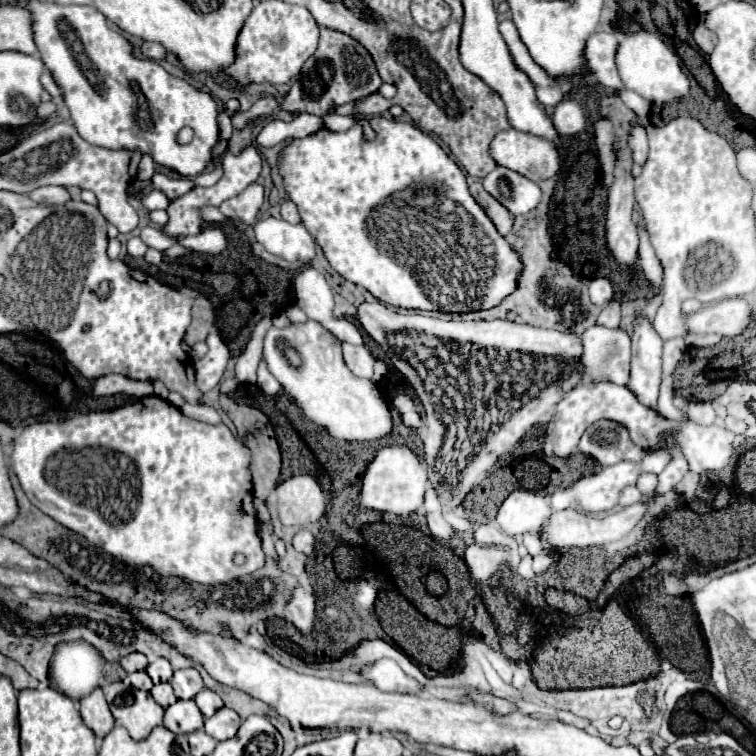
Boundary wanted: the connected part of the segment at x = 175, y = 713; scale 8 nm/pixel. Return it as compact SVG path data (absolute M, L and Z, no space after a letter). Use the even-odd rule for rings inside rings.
M178 700L166 708L164 726L174 734L190 734L204 726L204 716L194 700Z

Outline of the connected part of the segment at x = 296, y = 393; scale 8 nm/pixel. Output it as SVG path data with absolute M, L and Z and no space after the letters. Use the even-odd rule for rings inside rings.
M308 320L308 324L292 324L288 328L272 326L264 336L262 356L272 376L296 400L302 412L318 426L324 426L330 436L350 442L368 442L392 432L392 416L378 388L370 380L360 380L352 376L342 360L338 338L318 322ZM284 344L300 354L300 366L292 366L288 362L284 354Z

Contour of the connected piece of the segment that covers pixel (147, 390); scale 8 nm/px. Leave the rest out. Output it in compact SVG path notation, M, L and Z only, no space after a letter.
M108 374L94 382L94 396L114 396L114 394L126 394L132 398L144 398L152 396L152 384L150 382L136 382L120 374Z

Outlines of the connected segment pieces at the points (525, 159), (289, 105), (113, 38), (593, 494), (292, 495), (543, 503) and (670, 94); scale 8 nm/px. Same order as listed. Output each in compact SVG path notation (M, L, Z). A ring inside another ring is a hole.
M514 128L496 134L490 144L490 156L498 166L520 172L534 182L548 180L560 170L558 150L552 142Z
M320 28L318 50L304 62L282 108L286 112L308 112L318 118L324 118L330 110L334 110L340 104L354 102L374 94L380 88L380 84L382 80L378 76L374 60L360 42L338 30Z
M26 2L26 4L22 4L22 6L26 6L26 8L32 12L32 16L34 16L34 26L32 26L32 28L34 28L34 40L36 40L36 46L38 46L38 50L40 50L42 62L44 62L44 66L52 72L56 84L62 88L64 104L68 106L70 118L72 118L72 122L74 122L74 126L76 126L78 134L80 134L84 140L88 140L90 144L102 146L102 148L110 148L110 150L116 150L116 148L140 150L142 154L150 154L156 164L166 166L166 168L170 168L170 170L174 170L174 172L178 172L180 176L186 176L186 178L194 178L194 176L202 174L202 172L208 168L208 164L212 162L212 144L216 144L216 140L220 140L220 128L218 128L220 108L218 108L218 102L216 102L216 98L214 98L212 94L202 92L202 90L190 86L186 80L168 74L158 62L154 62L154 60L150 60L150 58L136 58L132 44L130 44L120 32L112 30L112 28L108 26L108 20L104 18L104 14L98 12L98 10L92 8L92 6L60 6L60 4L50 4L50 2ZM182 126L192 126L192 130L194 130L194 140L192 140L190 144L186 144L186 146L180 146L180 144L176 142L176 134L178 134L178 130L180 130Z
M648 452L642 462L618 462L618 464L606 466L598 474L580 478L578 482L574 482L574 486L570 490L562 492L564 500L560 502L560 506L566 508L566 506L572 506L572 504L580 504L586 512L606 512L606 510L612 510L618 504L618 494L620 494L620 490L624 486L636 484L636 478L642 472L656 472L658 474L658 472L664 470L664 466L666 466L666 456L656 454L656 452Z
M292 476L276 488L278 514L284 526L306 526L318 522L326 510L328 498L320 484L308 476Z
M514 490L498 510L498 524L510 536L540 532L540 524L550 516L550 504L544 496L528 490Z
M638 30L634 34L628 34L624 40L620 40L618 52L616 52L616 66L624 86L628 90L638 92L642 98L654 104L672 102L688 94L688 88L690 88L688 78L680 68L678 56L662 42L662 38L658 38L648 30Z

